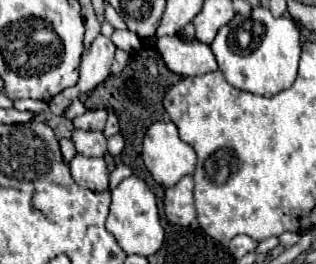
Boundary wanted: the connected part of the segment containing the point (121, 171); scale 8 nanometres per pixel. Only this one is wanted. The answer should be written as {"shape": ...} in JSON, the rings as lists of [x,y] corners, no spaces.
{"shape":[[[119,164],[109,176],[109,189],[113,190],[124,178],[133,174],[132,170],[124,165]]]}

